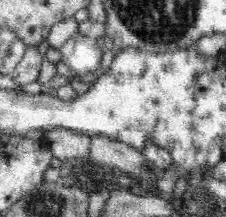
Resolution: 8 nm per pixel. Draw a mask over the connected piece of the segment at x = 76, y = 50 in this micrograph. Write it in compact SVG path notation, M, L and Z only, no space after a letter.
M79 34L68 39L60 51L64 70L76 77L86 73L91 75L96 69L100 69L104 52L97 38Z

